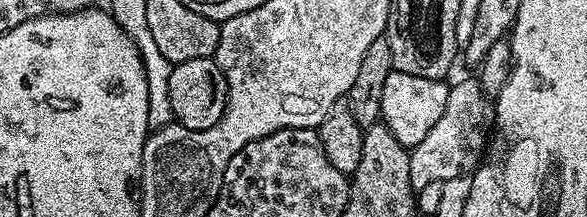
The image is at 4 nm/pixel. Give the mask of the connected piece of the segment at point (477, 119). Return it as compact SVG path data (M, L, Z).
M477 78L462 79L451 86L448 93L448 105L444 105L444 114L436 125L432 125L420 145L409 148L410 164L408 177L415 192L424 189L429 183L452 181L452 177L470 175L484 158L488 147L488 136L492 131L492 103L487 92Z

